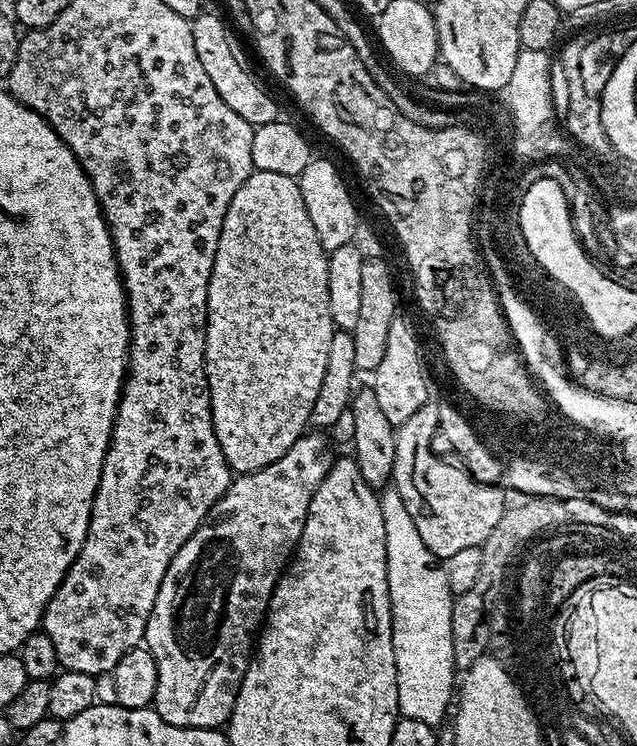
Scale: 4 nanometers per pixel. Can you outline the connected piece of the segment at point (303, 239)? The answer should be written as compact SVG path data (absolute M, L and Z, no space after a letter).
M253 171L252 176L246 178L246 182L242 182L238 194L234 194L230 202L230 210L226 210L226 218L222 222L222 234L218 238L218 250L214 254L214 266L208 283L208 329L204 369L212 403L212 425L222 446L222 454L226 454L226 462L232 467L233 473L257 472L270 466L270 462L278 462L278 458L282 458L282 454L286 454L286 450L294 446L299 436L304 435L309 427L310 410L314 410L314 398L318 398L322 377L326 375L326 358L330 355L330 338L333 331L328 293L328 253L324 251L322 242L318 242L318 230L314 230L314 222L310 222L310 214L306 214L306 202L302 202L300 181L297 177L286 174Z

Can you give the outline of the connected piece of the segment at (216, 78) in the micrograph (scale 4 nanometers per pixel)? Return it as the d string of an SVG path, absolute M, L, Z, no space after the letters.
M204 10L191 21L198 62L202 62L202 70L206 70L210 82L214 82L218 98L222 98L222 102L226 102L226 106L230 106L230 110L234 110L238 118L253 126L274 122L281 115L280 108L276 105L275 98L256 81L252 64L240 45L241 37L234 31L233 25L224 16L223 18Z

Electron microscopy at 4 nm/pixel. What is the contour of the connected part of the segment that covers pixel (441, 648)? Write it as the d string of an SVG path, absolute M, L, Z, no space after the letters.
M395 487L383 489L380 509L386 526L388 593L392 603L392 645L400 714L403 718L418 718L418 722L438 726L444 722L447 712L449 715L454 685L458 680L454 642L450 634L454 597L446 582L443 563L430 551L426 542L422 542L414 518L410 518L410 510L406 510L406 502L402 502Z

